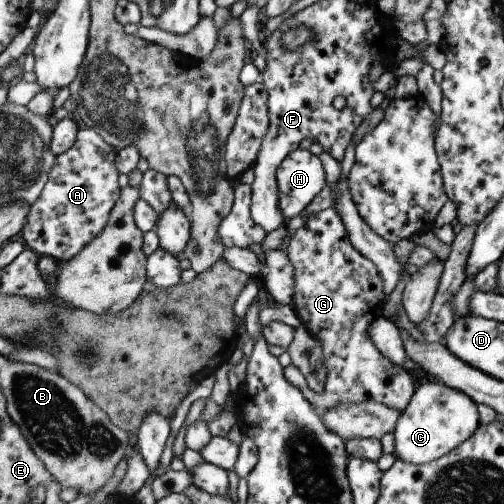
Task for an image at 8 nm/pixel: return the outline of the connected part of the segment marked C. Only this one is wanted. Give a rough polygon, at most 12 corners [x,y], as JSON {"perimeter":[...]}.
{"perimeter":[[437,380],[413,391],[394,458],[435,460],[467,440],[477,404]]}

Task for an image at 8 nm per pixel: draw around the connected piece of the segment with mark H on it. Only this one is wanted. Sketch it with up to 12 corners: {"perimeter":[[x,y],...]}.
{"perimeter":[[298,148],[278,170],[289,221],[325,186],[317,156]]}

